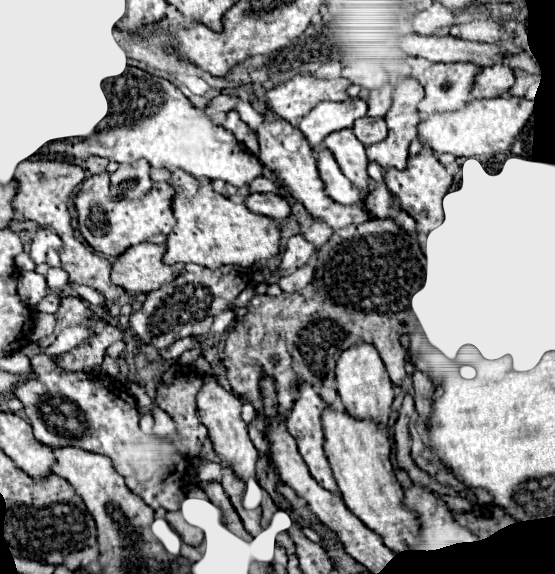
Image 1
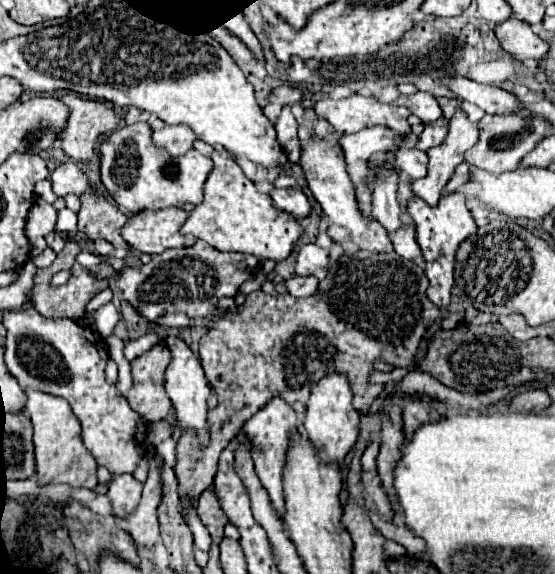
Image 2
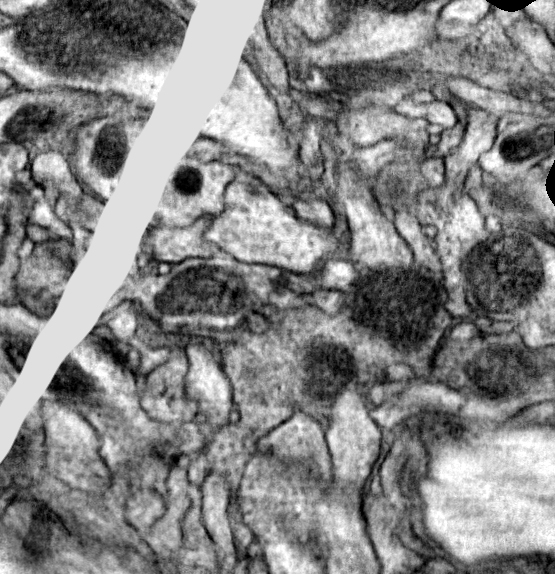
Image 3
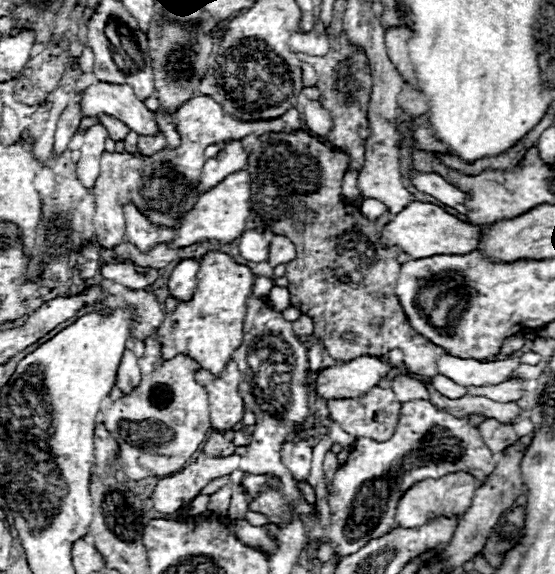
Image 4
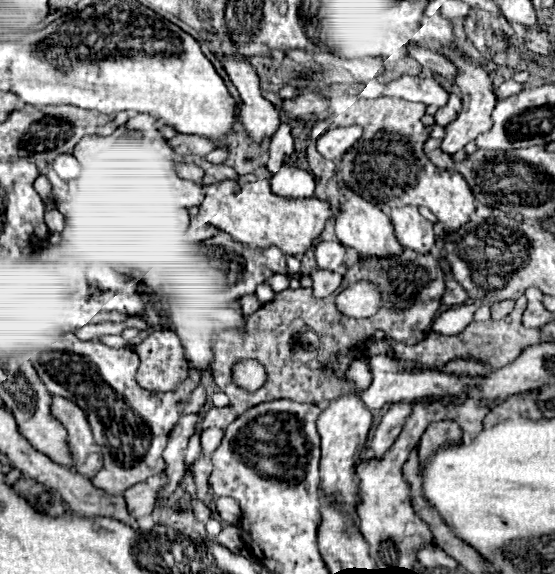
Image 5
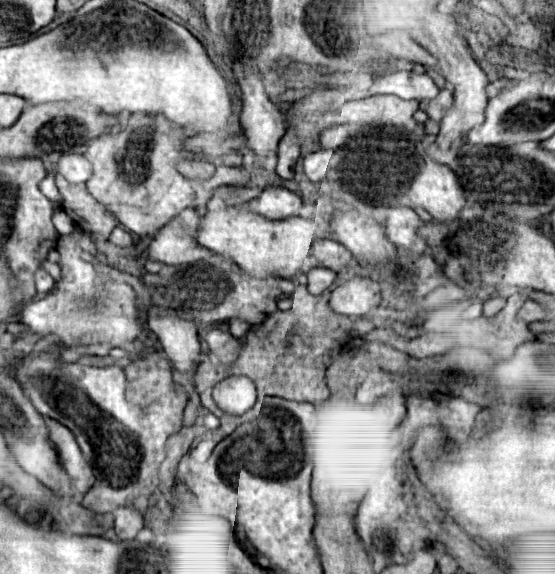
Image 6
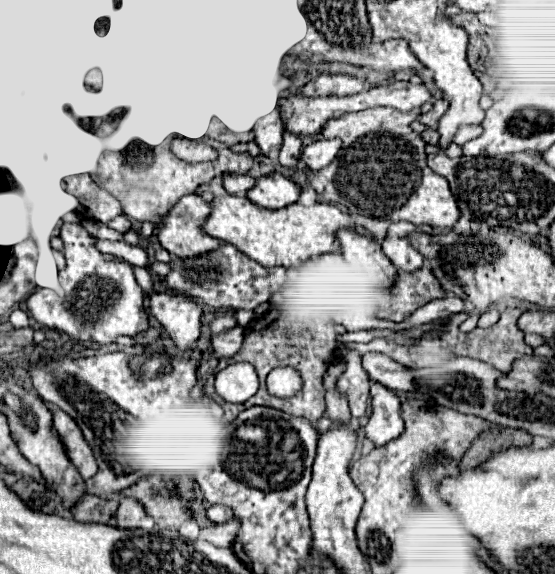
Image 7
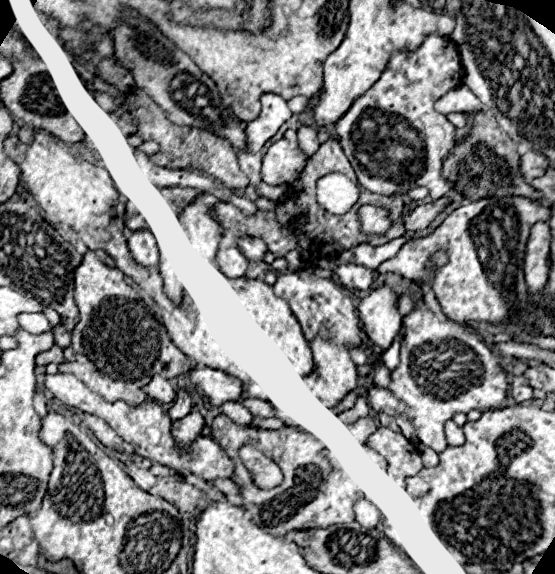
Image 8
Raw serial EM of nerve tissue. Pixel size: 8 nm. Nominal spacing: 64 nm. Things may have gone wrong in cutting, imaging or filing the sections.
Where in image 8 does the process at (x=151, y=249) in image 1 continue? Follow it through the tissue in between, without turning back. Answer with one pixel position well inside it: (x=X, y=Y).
(x=334, y=371)

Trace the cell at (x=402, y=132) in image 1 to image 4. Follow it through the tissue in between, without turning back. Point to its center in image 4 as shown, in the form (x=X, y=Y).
(x=101, y=98)

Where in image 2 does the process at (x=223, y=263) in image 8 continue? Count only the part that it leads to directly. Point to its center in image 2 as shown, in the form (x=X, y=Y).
(x=311, y=258)

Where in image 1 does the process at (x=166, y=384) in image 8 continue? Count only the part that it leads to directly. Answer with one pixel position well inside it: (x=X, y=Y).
(x=325, y=119)

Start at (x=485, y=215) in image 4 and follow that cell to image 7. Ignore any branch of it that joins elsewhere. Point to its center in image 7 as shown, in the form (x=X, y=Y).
(x=391, y=530)

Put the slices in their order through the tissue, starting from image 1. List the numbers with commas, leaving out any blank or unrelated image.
1, 2, 3, 4, 5, 6, 7, 8

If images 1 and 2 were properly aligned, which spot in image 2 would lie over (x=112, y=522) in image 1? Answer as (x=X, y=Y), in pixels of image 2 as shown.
(x=51, y=465)

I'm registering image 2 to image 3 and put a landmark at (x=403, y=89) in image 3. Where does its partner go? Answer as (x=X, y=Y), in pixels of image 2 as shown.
(x=387, y=80)

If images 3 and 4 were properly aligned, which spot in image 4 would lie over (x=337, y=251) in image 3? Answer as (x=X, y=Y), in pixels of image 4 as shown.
(x=227, y=253)

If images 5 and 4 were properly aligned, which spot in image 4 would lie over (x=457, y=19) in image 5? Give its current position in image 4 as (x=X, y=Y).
(x=18, y=118)

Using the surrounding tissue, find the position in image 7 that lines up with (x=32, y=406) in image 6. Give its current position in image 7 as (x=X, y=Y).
(x=35, y=394)

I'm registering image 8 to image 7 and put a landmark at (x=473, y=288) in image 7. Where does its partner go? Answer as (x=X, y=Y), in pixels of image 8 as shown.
(x=102, y=190)

